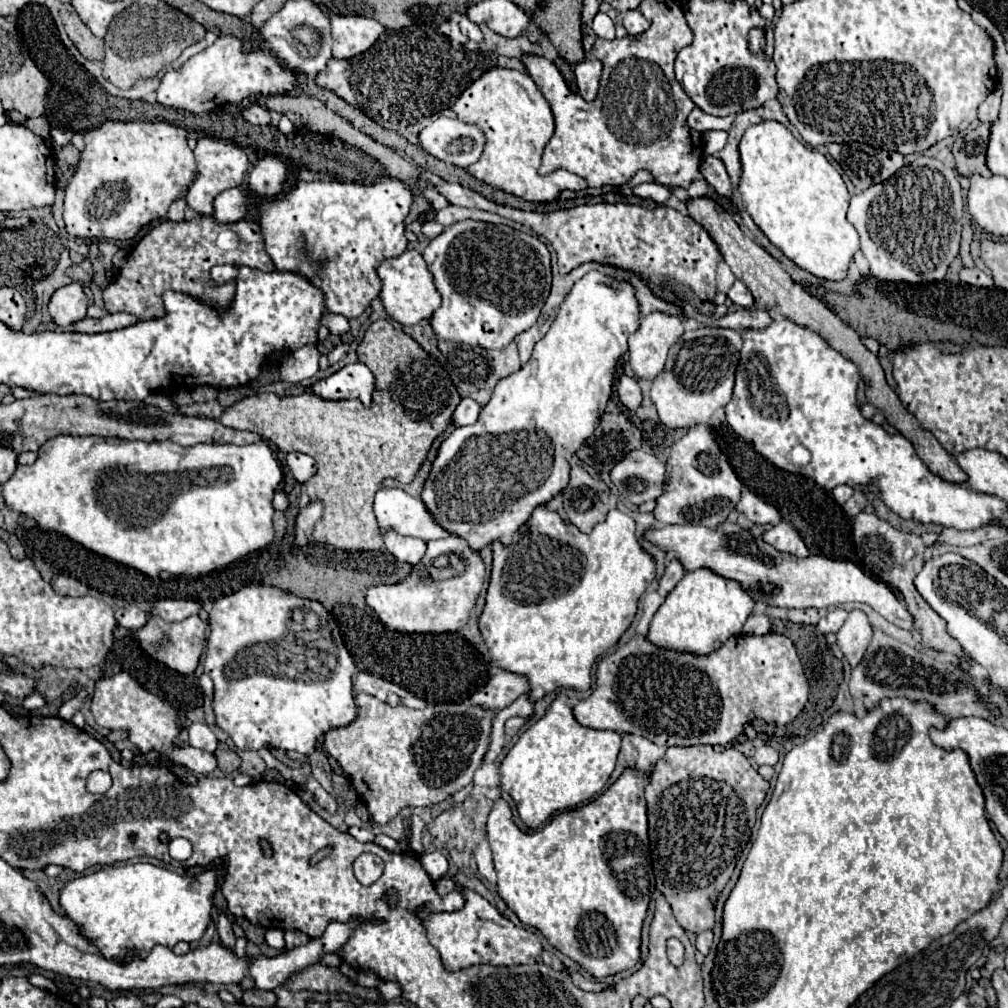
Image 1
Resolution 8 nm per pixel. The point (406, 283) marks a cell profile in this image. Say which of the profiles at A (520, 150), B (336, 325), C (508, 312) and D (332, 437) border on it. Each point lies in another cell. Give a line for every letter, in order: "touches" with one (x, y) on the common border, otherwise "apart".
A: apart
B: apart
C: touches (434, 283)
D: touches (396, 324)

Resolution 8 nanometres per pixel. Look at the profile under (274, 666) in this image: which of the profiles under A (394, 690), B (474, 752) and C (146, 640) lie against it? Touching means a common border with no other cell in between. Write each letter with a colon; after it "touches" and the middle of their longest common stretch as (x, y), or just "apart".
A: touches (352, 683)
B: touches (344, 724)
C: touches (206, 640)

